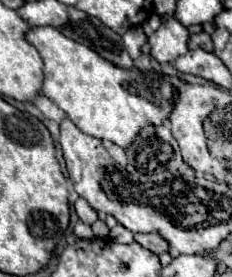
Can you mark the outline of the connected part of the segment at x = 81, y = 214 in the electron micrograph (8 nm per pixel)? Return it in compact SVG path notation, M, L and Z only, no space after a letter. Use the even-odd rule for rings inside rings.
M76 199L76 203L74 203L74 209L76 209L76 215L78 215L78 219L80 219L82 223L86 223L86 225L92 225L92 223L98 219L96 211L94 211L92 207L88 207L88 203L86 203L84 199Z

